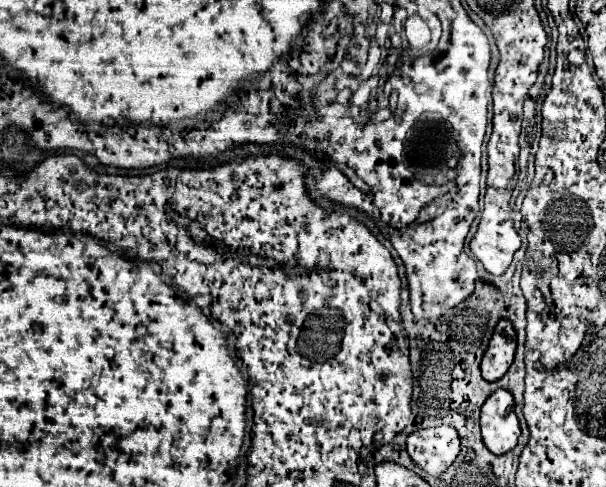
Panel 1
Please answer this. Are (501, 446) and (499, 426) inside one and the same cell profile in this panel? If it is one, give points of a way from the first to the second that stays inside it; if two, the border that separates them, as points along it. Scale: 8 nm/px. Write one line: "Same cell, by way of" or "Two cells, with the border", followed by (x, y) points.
Same cell, by way of (502, 437)

